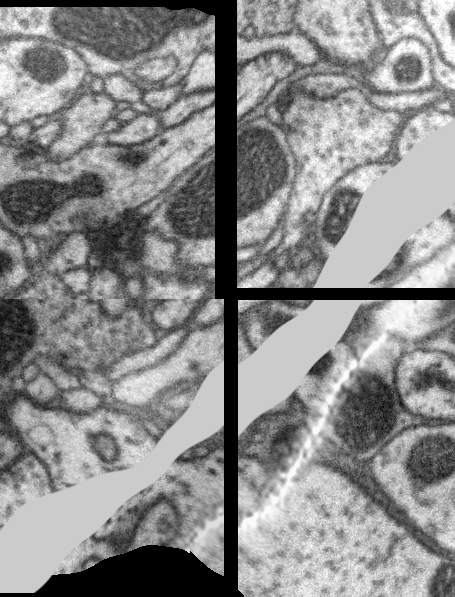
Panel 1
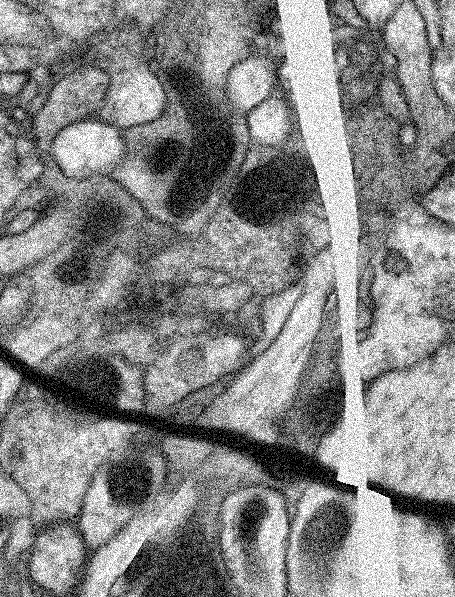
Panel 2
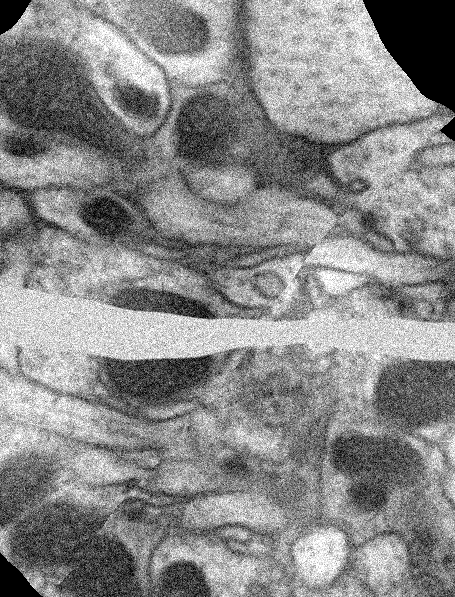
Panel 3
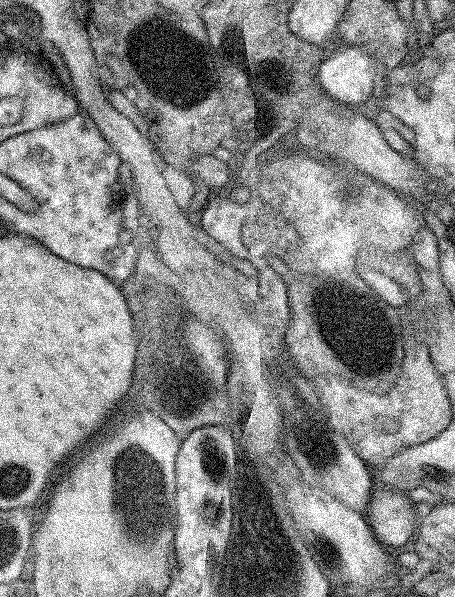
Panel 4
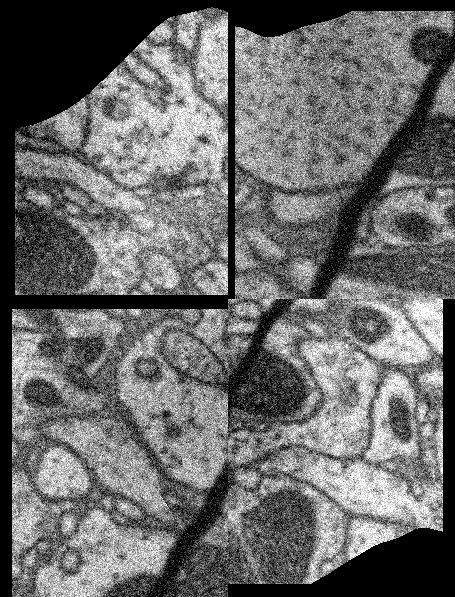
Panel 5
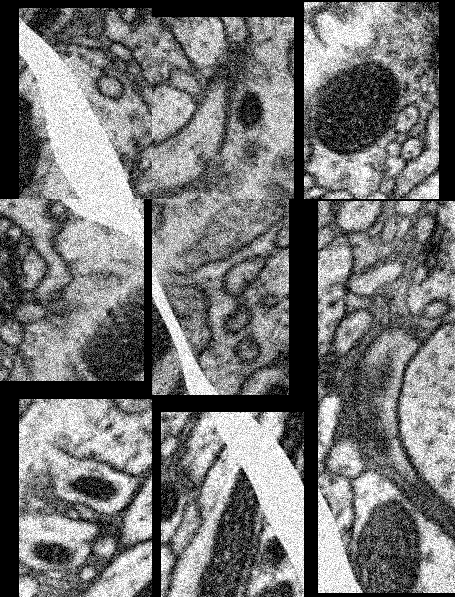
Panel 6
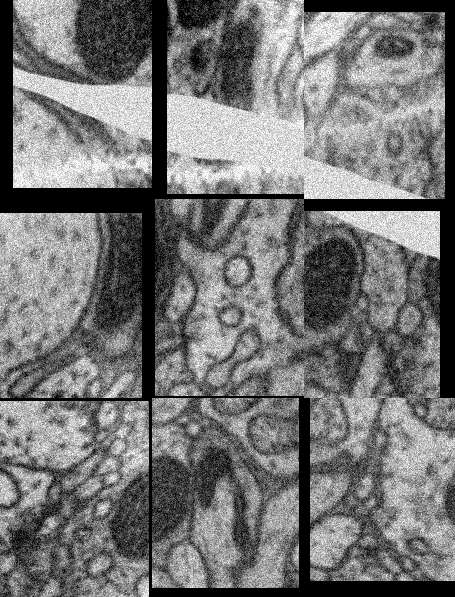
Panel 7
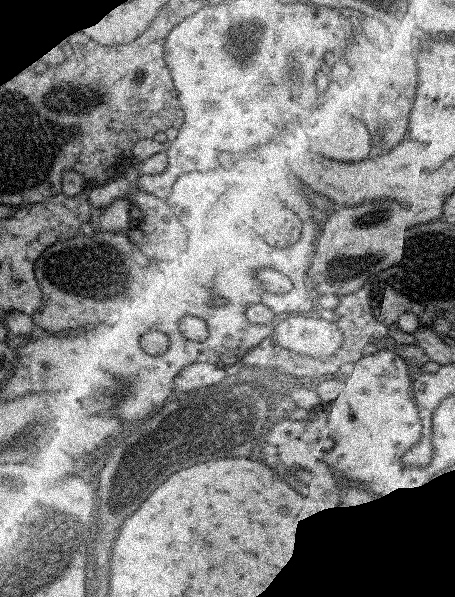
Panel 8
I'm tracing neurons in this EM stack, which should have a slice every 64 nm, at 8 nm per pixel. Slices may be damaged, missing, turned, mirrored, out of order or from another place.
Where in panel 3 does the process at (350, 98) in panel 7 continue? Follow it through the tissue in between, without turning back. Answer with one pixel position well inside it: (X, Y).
(0, 276)

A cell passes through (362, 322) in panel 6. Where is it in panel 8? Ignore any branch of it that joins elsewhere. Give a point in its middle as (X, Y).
(195, 376)

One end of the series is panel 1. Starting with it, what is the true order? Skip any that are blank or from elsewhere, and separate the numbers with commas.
1, 2, 3, 4, 5, 6, 7, 8

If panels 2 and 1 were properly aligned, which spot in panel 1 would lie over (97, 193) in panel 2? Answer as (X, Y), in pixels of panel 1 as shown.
(3, 193)

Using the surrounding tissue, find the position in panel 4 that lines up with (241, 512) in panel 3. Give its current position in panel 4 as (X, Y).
(380, 155)

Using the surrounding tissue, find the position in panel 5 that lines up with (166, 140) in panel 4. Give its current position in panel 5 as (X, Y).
(123, 236)

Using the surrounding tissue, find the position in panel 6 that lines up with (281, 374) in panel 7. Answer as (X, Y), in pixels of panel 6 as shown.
(202, 249)

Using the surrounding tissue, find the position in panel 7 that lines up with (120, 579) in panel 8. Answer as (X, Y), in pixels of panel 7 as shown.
(41, 110)

